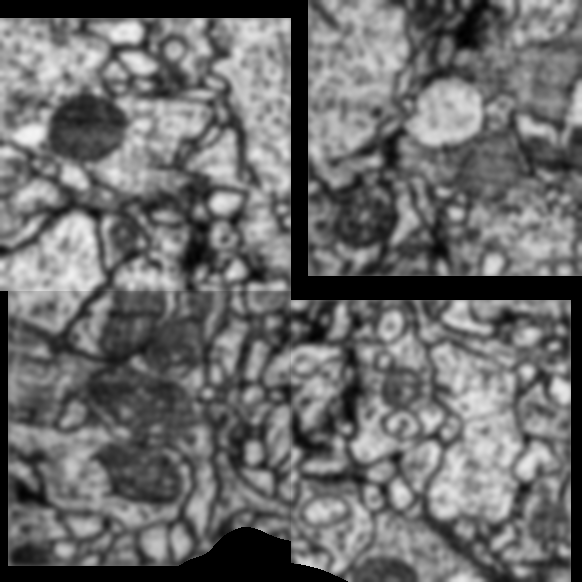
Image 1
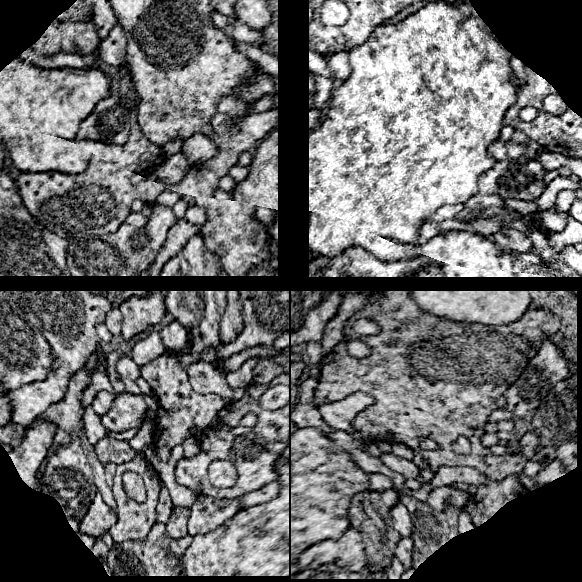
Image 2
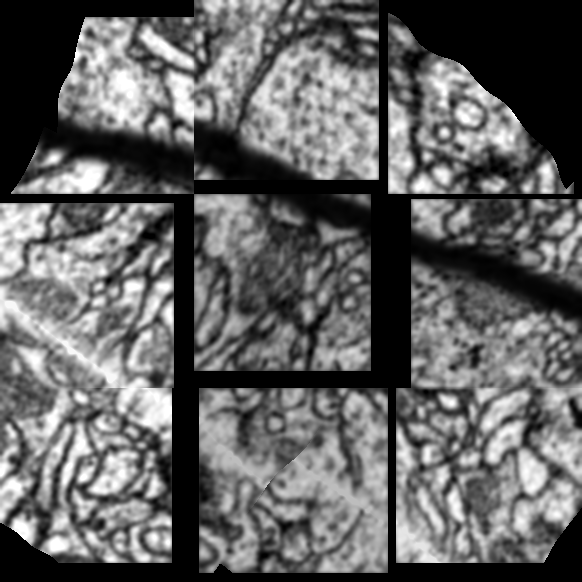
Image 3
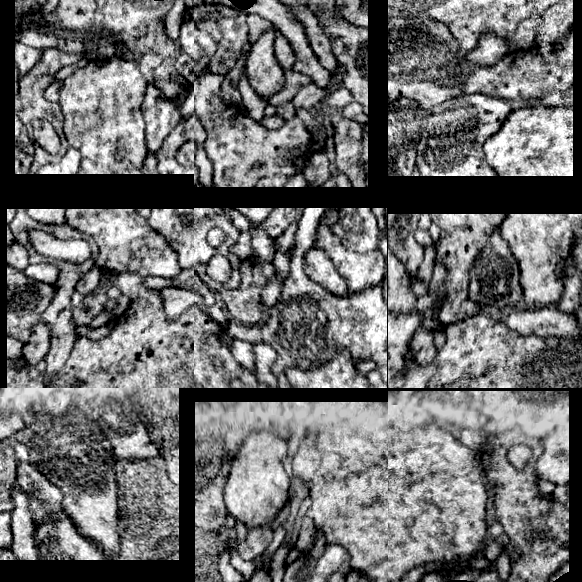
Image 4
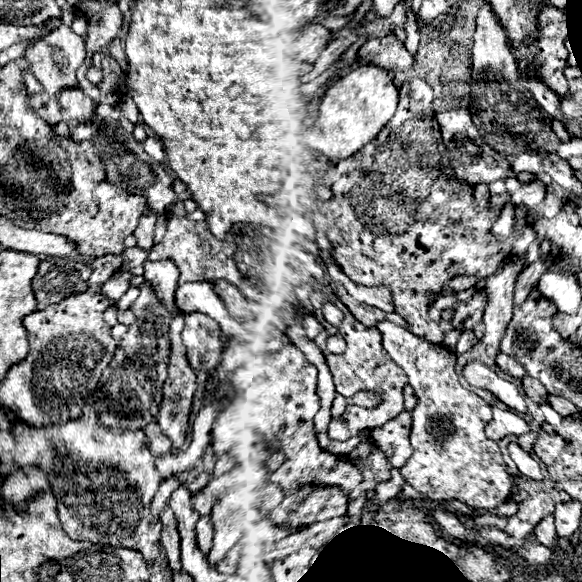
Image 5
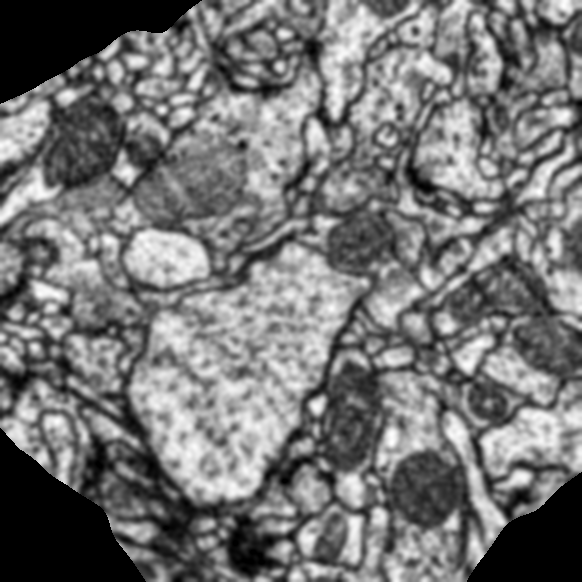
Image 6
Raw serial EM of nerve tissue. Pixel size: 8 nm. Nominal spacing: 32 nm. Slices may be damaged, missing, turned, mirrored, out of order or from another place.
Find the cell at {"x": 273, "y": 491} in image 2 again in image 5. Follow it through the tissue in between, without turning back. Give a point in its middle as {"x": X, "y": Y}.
{"x": 411, "y": 399}

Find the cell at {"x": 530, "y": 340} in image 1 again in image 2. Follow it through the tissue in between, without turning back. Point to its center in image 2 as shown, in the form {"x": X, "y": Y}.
{"x": 406, "y": 468}

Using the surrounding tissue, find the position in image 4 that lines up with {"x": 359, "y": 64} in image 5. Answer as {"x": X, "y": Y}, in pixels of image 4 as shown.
{"x": 271, "y": 524}

